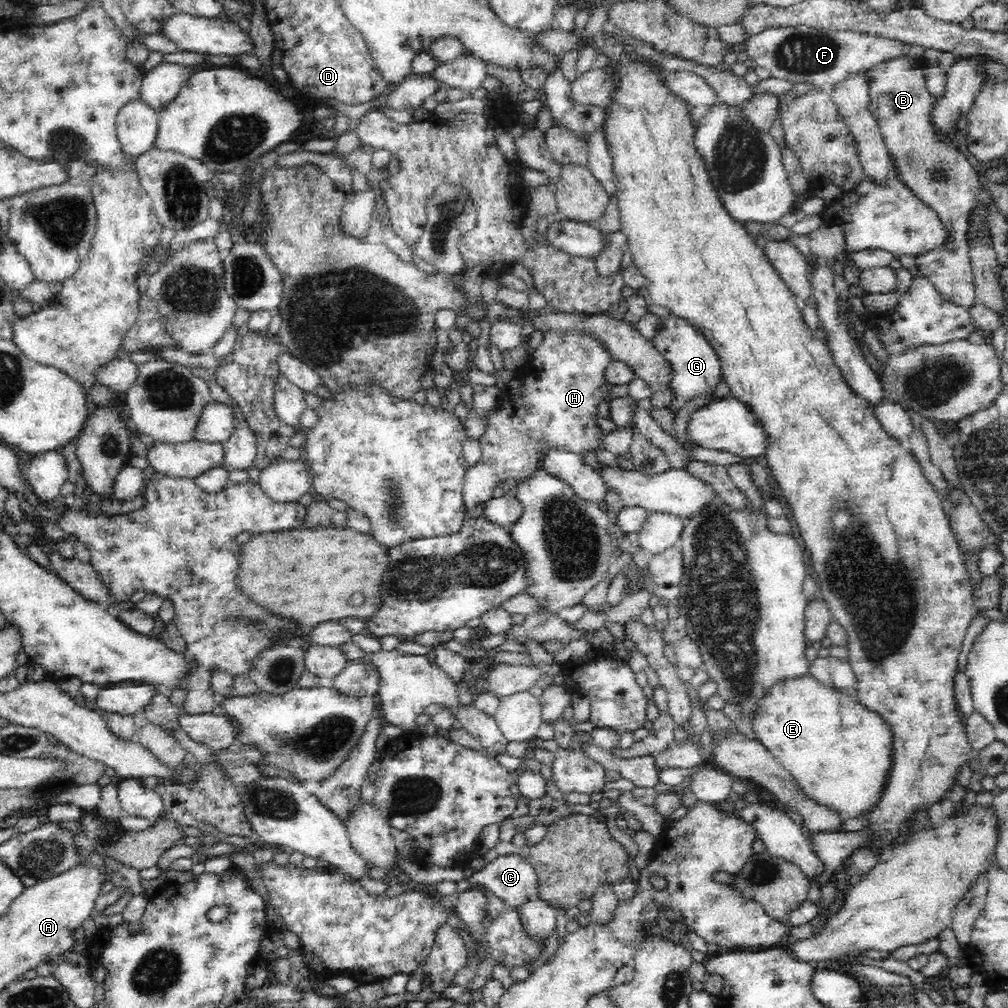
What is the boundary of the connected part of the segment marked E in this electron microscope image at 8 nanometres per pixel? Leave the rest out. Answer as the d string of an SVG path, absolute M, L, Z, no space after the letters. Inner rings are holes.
M809 675L799 680L785 681L770 691L765 699L762 700L762 710L752 725L756 737L759 739L758 741L782 764L782 768L790 773L791 779L795 781L795 784L802 791L802 795L807 799L812 800L818 806L826 807L828 810L835 812L840 818L846 818L846 820L858 820L860 816L870 814L878 806L878 802L882 799L887 788L891 776L890 772L892 772L894 766L894 730L880 714L859 704L856 702L856 699L850 698L832 688L822 686L822 684Z

